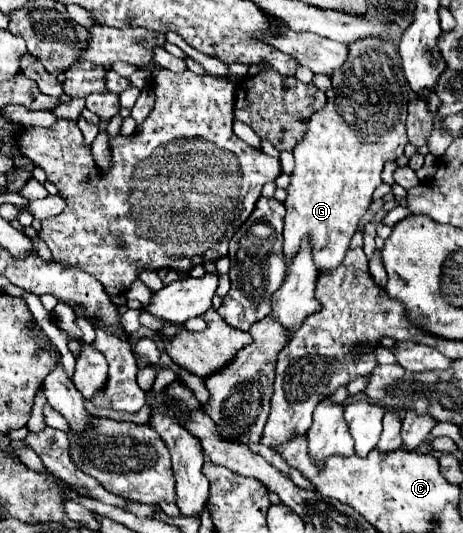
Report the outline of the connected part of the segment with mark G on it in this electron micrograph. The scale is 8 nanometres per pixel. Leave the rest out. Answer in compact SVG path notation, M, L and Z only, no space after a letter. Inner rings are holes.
M357 40L349 44L347 64L339 72L335 72L333 88L327 92L327 106L321 112L315 112L309 120L309 130L303 142L293 148L295 170L291 172L291 184L287 186L285 198L285 228L283 228L283 254L285 264L291 266L293 258L299 252L299 246L305 238L309 238L313 262L317 272L335 270L345 258L351 236L357 230L359 220L365 216L371 196L377 186L383 184L381 172L387 160L403 156L403 148L409 142L405 134L405 118L409 100L415 100L417 94L409 88L407 78L403 76L403 68L399 64L399 54L393 42L389 40Z

